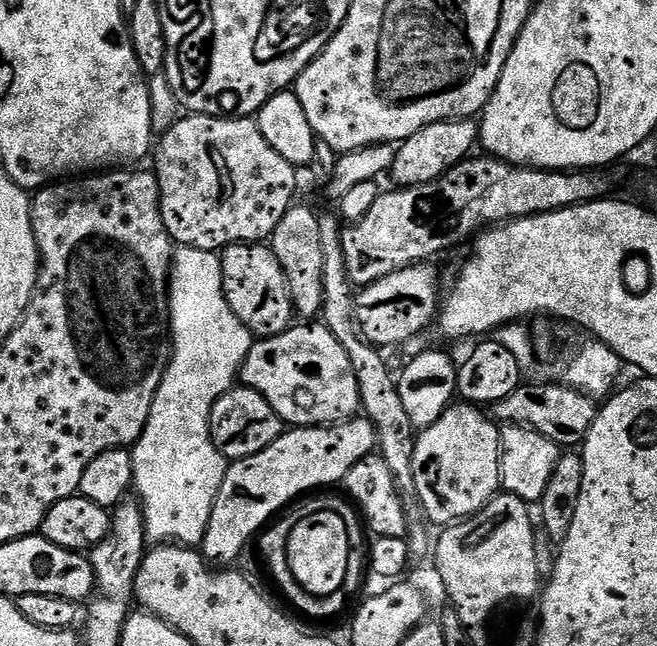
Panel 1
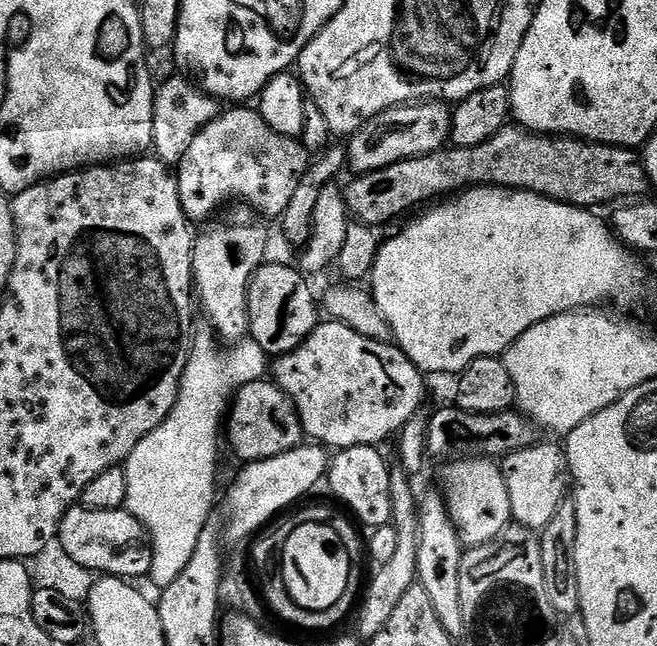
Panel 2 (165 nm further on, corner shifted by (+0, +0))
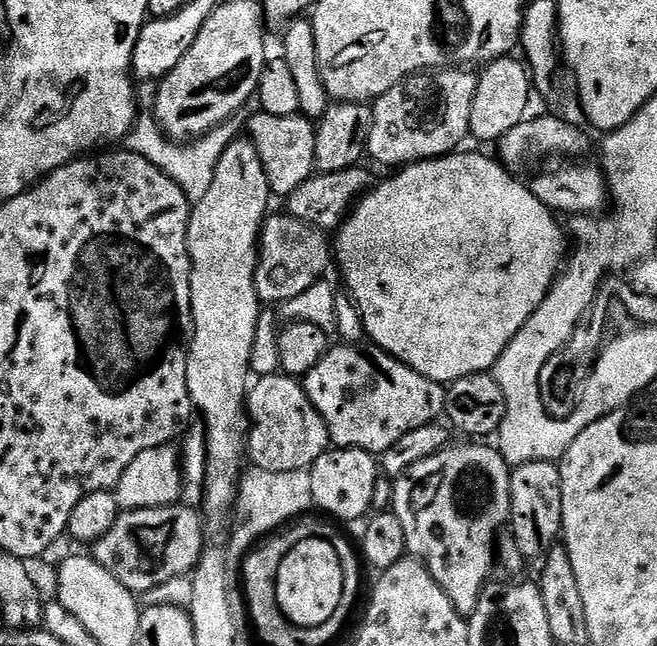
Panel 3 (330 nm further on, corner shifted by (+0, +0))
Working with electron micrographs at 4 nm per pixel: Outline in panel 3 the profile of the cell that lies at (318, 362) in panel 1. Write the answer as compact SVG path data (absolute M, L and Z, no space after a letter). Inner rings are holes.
M368 342L337 343L329 347L328 353L302 377L302 383L314 410L322 414L328 427L329 441L337 448L361 448L364 452L382 454L402 438L402 434L410 434L410 430L421 428L427 424L439 421L444 416L446 402L445 385L436 380L418 374L410 366L396 360L388 352L373 346Z

